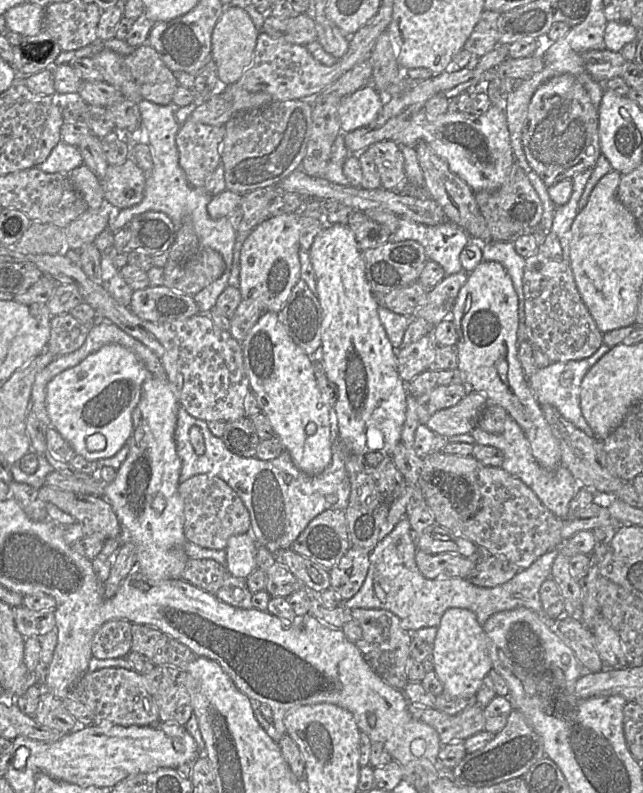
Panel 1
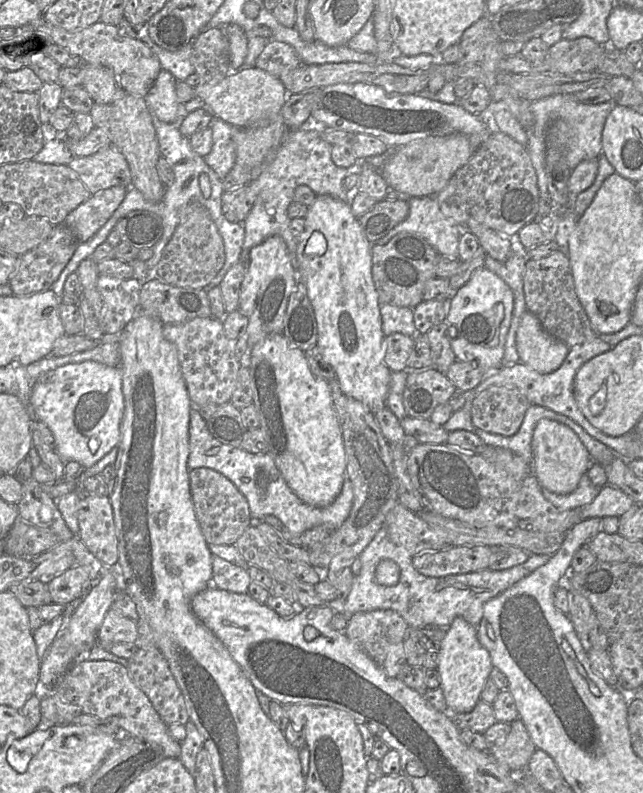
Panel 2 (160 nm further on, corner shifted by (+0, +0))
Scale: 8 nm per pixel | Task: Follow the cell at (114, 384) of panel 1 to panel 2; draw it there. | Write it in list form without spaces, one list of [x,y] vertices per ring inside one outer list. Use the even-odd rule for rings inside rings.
[[[94,361],[60,366],[38,379],[30,401],[39,420],[52,432],[55,451],[64,460],[74,460],[88,468],[119,445],[124,395],[118,366]]]

